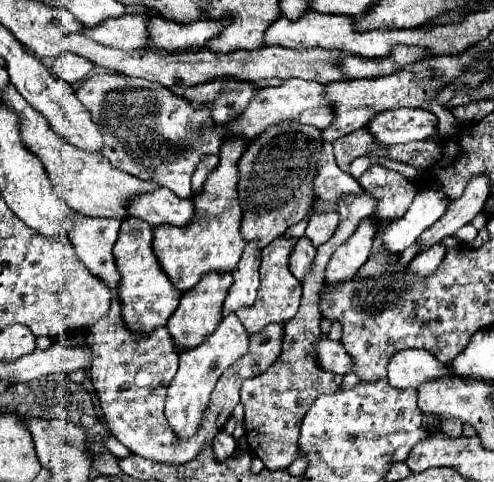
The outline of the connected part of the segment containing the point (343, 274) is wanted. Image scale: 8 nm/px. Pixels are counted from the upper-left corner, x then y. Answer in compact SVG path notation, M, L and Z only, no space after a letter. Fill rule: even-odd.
M366 217L360 221L358 229L348 237L346 243L342 243L328 267L326 267L326 283L328 285L342 285L346 281L350 281L354 277L354 273L366 263L366 259L370 257L370 249L372 249L372 241L376 237L376 219L374 217Z

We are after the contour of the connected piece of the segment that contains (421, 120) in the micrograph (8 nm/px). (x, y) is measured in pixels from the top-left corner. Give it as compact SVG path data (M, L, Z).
M396 109L378 113L366 127L380 143L396 145L428 139L436 133L438 119L424 109Z

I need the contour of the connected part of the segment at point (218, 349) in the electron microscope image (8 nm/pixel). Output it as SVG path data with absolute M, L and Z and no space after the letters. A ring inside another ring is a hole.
M232 313L216 327L216 331L210 337L206 337L204 343L192 349L182 349L178 353L180 367L168 387L168 397L166 397L166 419L178 437L190 437L198 431L216 381L226 371L226 367L230 367L238 357L242 357L248 351L248 345L250 345L250 335L246 333L236 313Z

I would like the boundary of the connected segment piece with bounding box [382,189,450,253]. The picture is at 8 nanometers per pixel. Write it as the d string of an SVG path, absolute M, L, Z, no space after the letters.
M418 189L406 215L394 219L390 227L382 233L384 245L392 253L402 253L422 235L422 231L426 231L446 213L448 203L450 199L442 197L438 189Z

